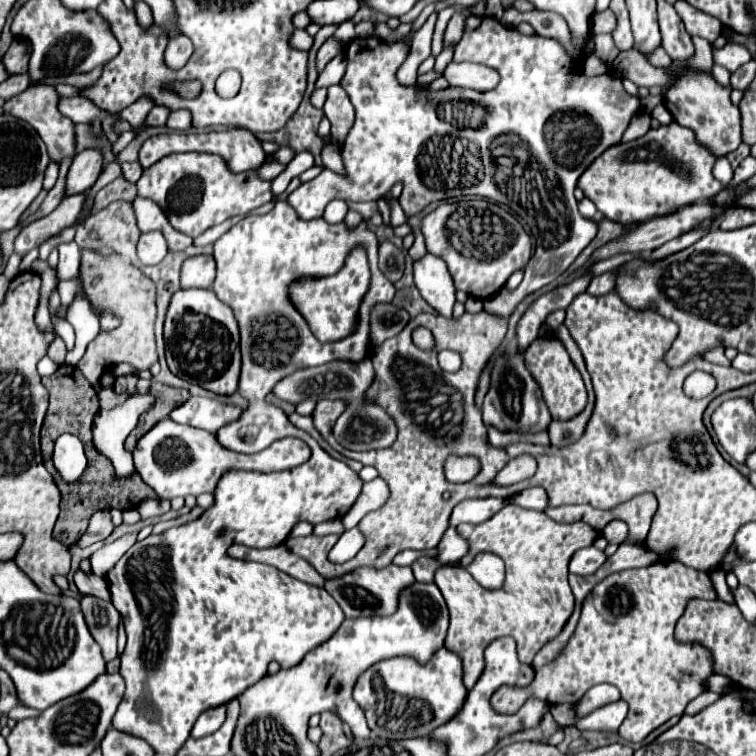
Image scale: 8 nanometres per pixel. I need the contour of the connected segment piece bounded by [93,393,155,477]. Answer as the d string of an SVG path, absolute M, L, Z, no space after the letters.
M135 393L123 405L99 411L93 421L93 443L99 453L111 459L119 477L133 473L133 455L125 449L127 435L137 427L139 417L151 411L155 405L155 395Z

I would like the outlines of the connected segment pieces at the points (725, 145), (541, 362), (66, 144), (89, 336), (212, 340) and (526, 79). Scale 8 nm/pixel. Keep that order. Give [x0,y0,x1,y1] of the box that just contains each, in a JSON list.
[[663,65,743,157],[523,335,587,421],[5,85,75,225],[65,285,101,365],[165,289,241,397],[341,15,641,319]]

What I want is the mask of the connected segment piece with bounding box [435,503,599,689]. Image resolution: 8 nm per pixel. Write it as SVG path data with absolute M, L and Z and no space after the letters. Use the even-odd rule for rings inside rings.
M507 503L497 515L479 525L459 525L457 533L469 543L469 553L457 565L443 565L435 573L435 585L441 589L451 611L451 625L445 647L463 661L463 683L471 689L485 669L484 650L497 637L513 637L517 641L519 661L531 663L535 653L553 639L563 621L573 611L573 593L567 581L567 565L573 553L591 547L597 531L583 523L557 523L541 511L521 509ZM479 551L491 551L505 561L505 583L501 589L483 589L469 573L467 565Z

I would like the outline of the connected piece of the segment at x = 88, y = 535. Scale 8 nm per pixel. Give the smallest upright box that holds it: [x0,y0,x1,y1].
[77,511,113,548]

